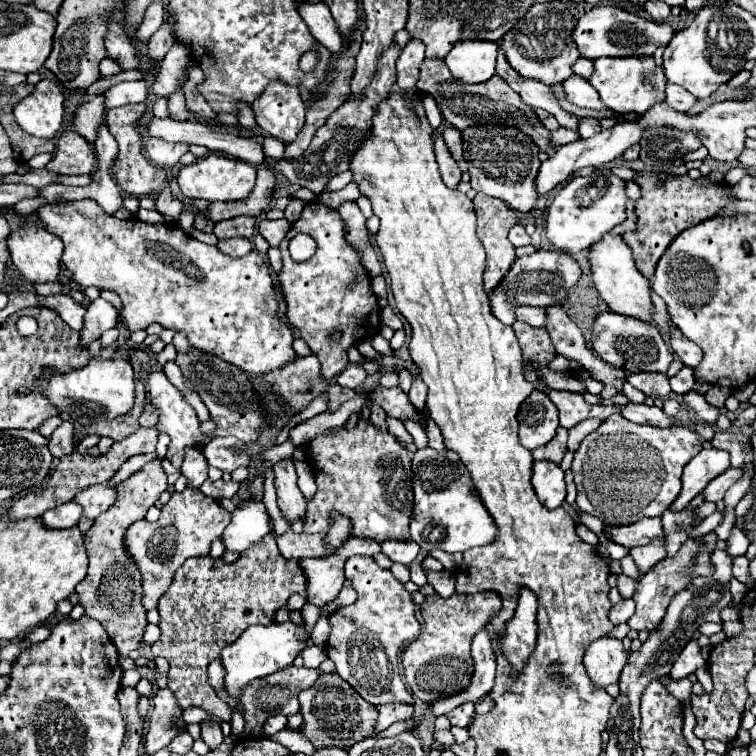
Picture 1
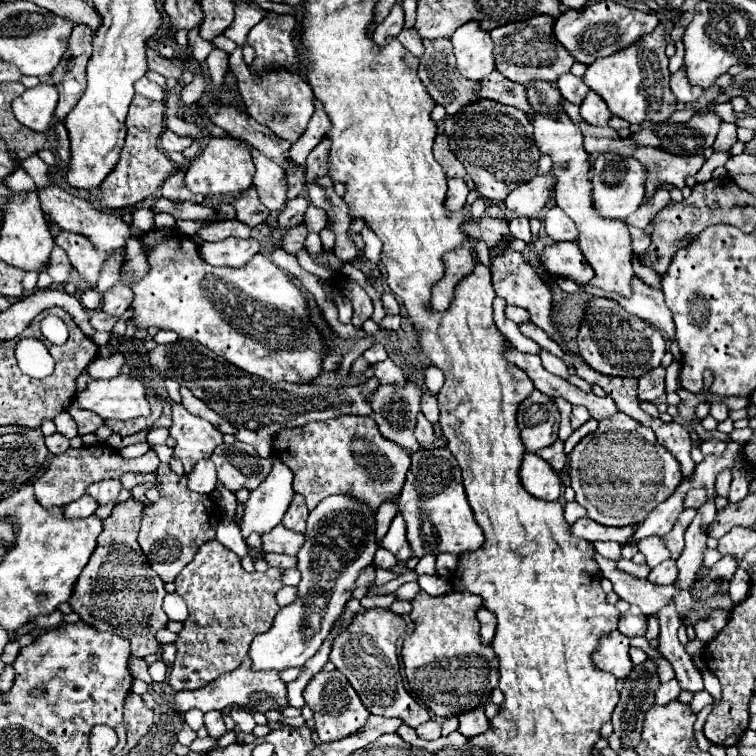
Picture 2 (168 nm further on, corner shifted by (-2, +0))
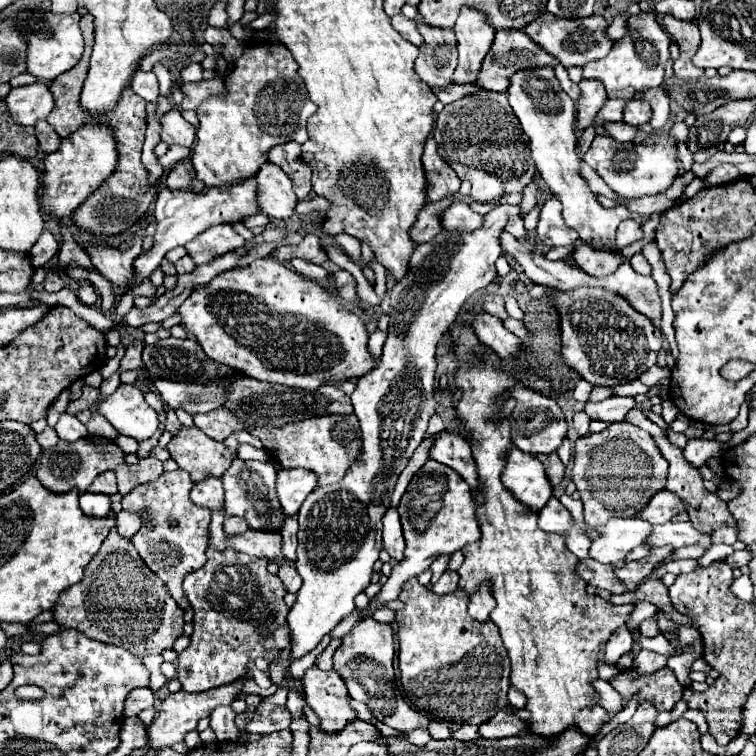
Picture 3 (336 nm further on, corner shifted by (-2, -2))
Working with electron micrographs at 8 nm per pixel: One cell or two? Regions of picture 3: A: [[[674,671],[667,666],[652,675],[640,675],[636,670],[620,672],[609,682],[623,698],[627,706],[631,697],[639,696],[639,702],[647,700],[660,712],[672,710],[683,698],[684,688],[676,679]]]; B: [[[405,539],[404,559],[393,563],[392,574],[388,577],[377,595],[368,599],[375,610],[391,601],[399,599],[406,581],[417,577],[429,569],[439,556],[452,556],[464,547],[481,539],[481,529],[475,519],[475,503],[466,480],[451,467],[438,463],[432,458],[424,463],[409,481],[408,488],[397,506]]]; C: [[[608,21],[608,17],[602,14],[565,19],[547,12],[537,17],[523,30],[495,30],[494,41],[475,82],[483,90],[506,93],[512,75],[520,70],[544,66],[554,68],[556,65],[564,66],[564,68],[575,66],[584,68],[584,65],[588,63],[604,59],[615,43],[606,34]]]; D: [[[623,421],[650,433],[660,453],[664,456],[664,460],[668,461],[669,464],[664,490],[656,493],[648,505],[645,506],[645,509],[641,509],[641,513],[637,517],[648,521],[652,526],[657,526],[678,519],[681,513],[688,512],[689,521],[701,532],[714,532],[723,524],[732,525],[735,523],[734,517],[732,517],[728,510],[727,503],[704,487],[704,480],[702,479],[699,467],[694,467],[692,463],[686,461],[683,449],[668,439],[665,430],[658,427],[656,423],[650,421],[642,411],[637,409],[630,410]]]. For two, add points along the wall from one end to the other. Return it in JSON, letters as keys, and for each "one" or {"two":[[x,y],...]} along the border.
{"A":"one","B":"one","C":{"two":[[522,30],[547,52],[550,52],[561,65]]},"D":{"two":[[665,488],[674,492],[687,505],[687,511]]}}

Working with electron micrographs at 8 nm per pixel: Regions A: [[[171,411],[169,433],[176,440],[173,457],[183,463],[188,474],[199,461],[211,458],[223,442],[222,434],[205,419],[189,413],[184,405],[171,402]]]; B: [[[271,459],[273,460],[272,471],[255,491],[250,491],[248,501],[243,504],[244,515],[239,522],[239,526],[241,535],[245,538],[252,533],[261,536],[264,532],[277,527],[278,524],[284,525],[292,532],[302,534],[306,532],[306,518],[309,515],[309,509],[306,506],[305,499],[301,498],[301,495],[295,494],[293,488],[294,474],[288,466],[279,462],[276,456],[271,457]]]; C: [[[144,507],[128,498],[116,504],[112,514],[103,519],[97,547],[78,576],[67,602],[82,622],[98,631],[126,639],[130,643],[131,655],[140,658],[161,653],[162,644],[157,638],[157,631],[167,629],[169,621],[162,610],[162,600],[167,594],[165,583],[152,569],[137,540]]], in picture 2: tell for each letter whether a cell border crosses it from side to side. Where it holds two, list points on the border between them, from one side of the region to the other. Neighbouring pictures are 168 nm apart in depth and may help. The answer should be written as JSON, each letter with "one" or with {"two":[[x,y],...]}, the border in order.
{"A":"one","B":{"two":[[295,494],[283,514],[281,523]]},"C":"one"}

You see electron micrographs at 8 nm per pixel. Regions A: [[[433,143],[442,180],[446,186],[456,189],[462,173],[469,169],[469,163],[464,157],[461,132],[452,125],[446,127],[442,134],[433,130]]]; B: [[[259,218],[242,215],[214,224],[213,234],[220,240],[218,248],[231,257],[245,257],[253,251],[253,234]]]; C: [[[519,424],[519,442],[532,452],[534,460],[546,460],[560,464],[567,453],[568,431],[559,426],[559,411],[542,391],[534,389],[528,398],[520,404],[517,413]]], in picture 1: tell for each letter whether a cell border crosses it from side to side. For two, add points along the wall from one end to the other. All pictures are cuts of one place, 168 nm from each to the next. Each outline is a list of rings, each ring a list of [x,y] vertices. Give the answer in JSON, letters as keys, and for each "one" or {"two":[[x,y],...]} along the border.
{"A":{"two":[[441,134],[450,156],[462,172]]},"B":{"two":[[251,239],[247,237],[232,237],[220,240]]},"C":{"two":[[558,425],[550,440],[530,451]]}}

